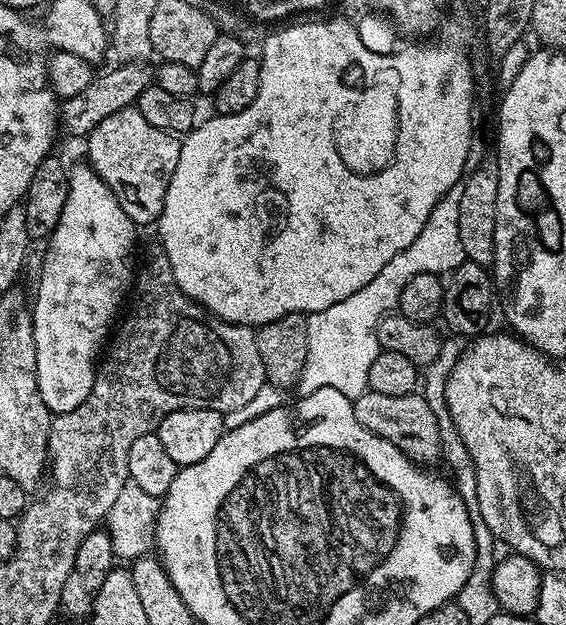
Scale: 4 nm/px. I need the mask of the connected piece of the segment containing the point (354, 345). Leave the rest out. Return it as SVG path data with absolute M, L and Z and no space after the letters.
M460 190L449 191L432 209L424 229L404 253L396 253L364 289L328 305L328 309L312 311L306 315L308 333L308 357L304 361L302 376L298 379L296 391L299 396L316 393L316 389L331 387L340 389L344 397L352 401L368 390L368 369L379 353L378 323L397 308L400 293L416 273L432 273L445 276L457 269L466 259L460 245Z

